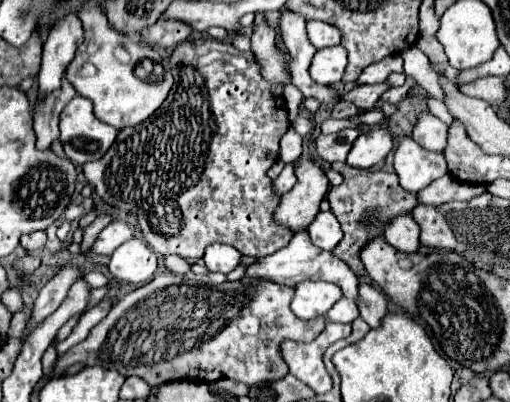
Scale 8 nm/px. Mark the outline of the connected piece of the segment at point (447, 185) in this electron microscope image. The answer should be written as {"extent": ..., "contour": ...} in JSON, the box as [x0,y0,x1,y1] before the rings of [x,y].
{"extent":[418,174,486,206],"contour":[[[450,174],[442,176],[434,184],[430,184],[426,190],[418,194],[418,202],[426,206],[438,206],[448,200],[464,200],[476,194],[482,194],[486,188],[484,186],[472,186],[472,184],[462,184],[456,178],[450,178]]]}

